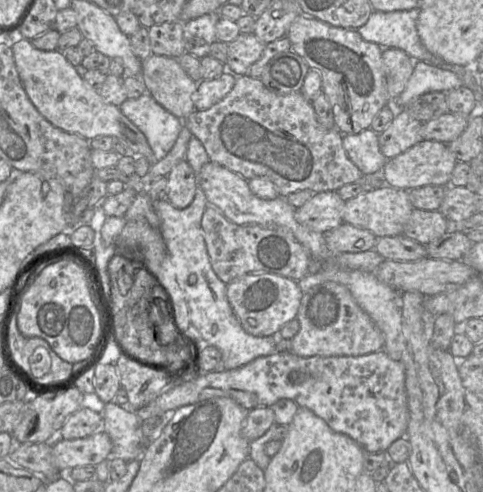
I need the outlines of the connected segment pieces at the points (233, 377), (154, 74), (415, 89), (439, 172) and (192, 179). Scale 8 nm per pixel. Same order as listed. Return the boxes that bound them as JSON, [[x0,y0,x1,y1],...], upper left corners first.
[[136,349,409,452],[142,54,198,120],[395,61,463,108],[381,140,457,190],[167,159,197,209]]

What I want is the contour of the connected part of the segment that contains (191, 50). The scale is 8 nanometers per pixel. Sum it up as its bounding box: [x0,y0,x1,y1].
[183,11,218,59]

